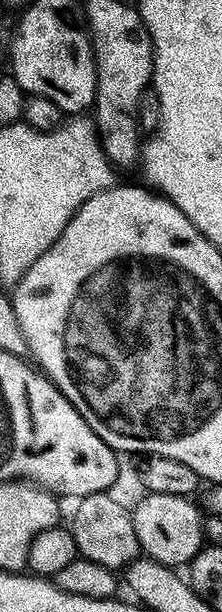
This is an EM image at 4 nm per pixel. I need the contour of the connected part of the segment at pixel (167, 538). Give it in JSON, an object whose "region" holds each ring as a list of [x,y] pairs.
{"region":[[[143,495],[131,509],[133,531],[137,531],[140,550],[150,560],[160,561],[163,565],[172,567],[190,566],[192,559],[204,548],[203,536],[204,514],[198,504],[194,505],[191,497],[181,495]]]}

